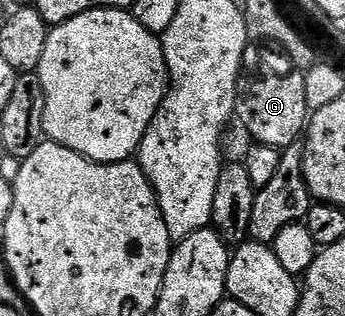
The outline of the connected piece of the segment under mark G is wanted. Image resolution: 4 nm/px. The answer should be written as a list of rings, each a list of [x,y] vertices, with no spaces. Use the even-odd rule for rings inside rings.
[[[265,71],[242,74],[237,84],[236,118],[241,119],[245,131],[253,143],[262,143],[282,149],[302,138],[311,112],[307,105],[307,89],[303,85],[304,74],[268,75]]]

